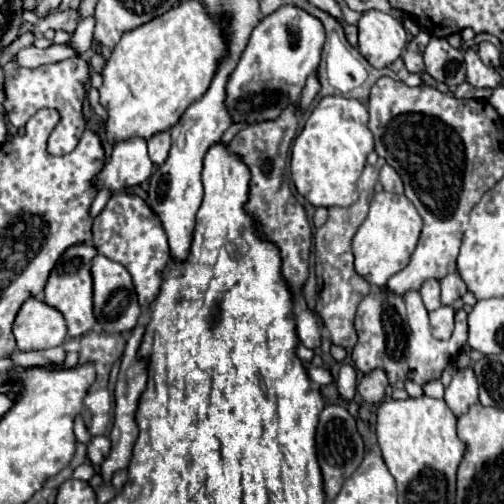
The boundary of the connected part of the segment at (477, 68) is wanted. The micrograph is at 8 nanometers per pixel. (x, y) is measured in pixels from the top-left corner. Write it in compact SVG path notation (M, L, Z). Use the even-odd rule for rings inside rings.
M466 48L464 54L466 54L466 66L468 66L466 78L474 88L496 88L500 84L502 74L496 68L484 66L478 54L470 48Z

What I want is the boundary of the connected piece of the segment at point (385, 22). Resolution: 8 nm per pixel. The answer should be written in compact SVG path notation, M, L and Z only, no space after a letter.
M368 10L358 20L358 50L374 68L386 68L408 44L404 26L380 10Z

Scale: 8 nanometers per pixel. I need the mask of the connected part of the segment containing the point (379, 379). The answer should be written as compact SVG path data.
M372 370L370 374L362 376L358 384L358 394L362 396L362 400L370 404L380 404L386 396L386 388L388 388L386 374L382 370Z

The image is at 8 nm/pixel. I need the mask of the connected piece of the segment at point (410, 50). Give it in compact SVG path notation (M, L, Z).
M420 30L420 34L416 38L412 38L412 42L406 46L406 50L402 54L402 60L404 60L404 64L410 72L416 72L416 74L424 72L422 52L424 52L428 40L430 40L430 34L426 30Z

